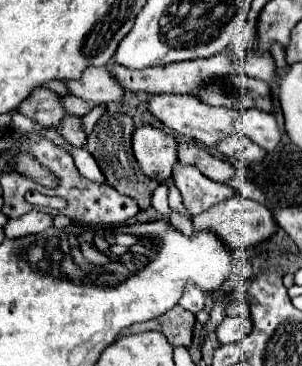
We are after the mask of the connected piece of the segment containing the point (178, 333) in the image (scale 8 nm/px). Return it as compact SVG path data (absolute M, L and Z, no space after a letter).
M175 305L171 311L167 311L167 315L161 315L159 319L153 319L151 323L137 323L135 327L129 327L127 331L123 331L119 337L129 333L161 331L173 347L189 349L193 339L193 329L195 329L195 315L183 309L181 305Z

